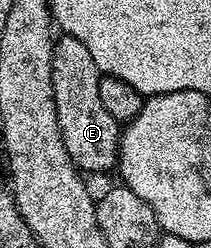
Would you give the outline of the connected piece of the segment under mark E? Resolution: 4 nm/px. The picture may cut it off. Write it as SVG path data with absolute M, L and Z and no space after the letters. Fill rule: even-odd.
M62 34L53 45L51 81L55 93L55 113L67 145L67 153L82 172L109 171L117 167L117 148L121 141L122 128L115 117L107 113L99 97L102 74L97 70L87 45L75 37Z

